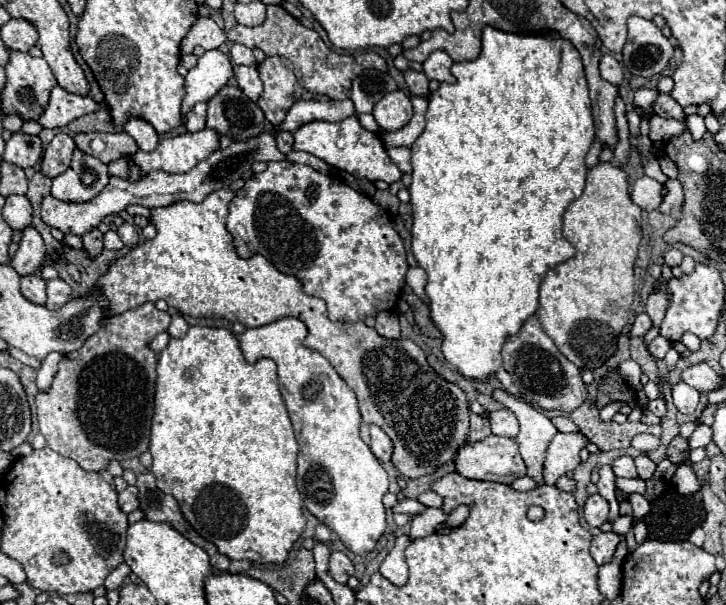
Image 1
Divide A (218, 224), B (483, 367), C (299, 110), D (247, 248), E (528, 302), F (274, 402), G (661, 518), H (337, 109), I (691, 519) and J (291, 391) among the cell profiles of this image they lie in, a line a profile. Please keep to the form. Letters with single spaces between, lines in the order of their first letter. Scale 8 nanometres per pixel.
A
B E
C H
D
F
G I
J

